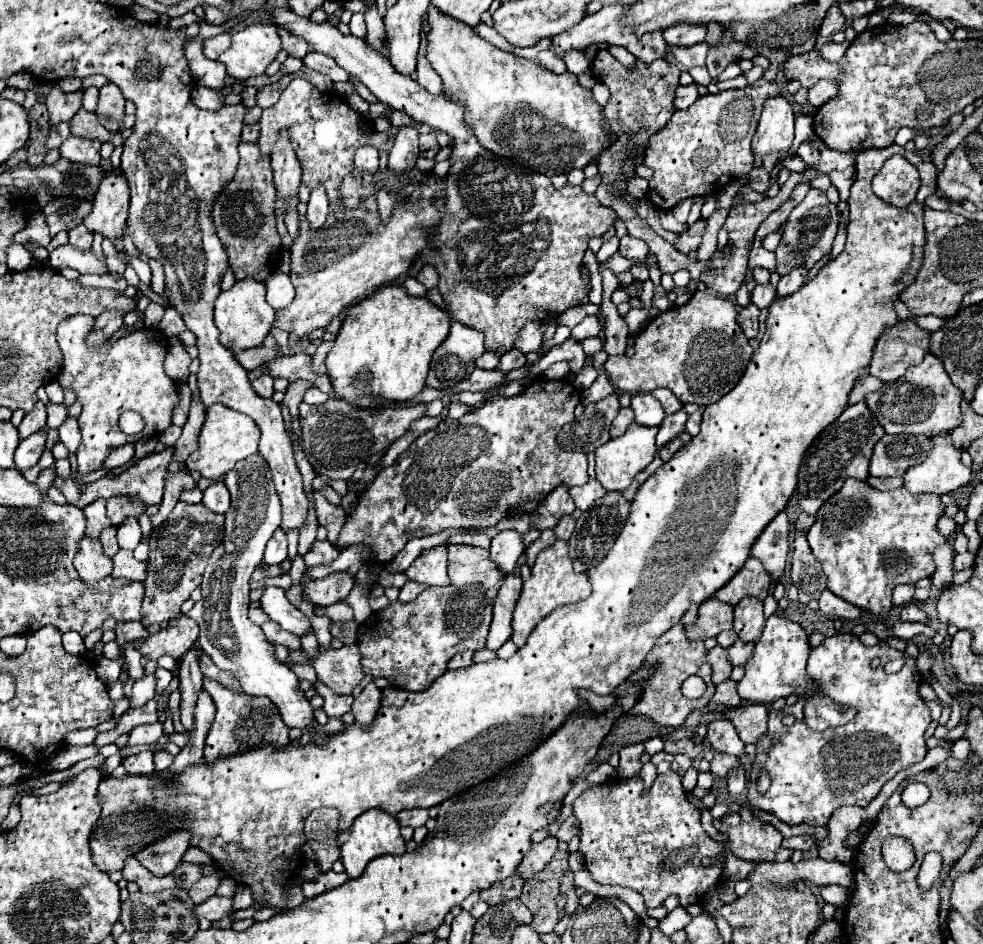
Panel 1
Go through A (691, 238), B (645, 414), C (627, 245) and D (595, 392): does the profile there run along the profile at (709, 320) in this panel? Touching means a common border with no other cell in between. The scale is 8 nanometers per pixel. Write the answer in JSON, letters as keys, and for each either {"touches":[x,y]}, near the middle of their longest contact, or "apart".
{"A":"apart","B":{"touches":[641,392]},"C":"apart","D":{"touches":[609,379]}}

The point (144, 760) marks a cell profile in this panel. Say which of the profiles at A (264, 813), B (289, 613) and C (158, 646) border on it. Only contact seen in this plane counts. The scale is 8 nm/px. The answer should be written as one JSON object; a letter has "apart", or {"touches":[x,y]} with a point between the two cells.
{"A":{"touches":[141,774]},"B":"apart","C":"apart"}

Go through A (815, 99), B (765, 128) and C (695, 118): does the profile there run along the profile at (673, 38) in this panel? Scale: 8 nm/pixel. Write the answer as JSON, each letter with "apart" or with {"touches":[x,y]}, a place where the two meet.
{"A":"apart","B":"apart","C":"apart"}

